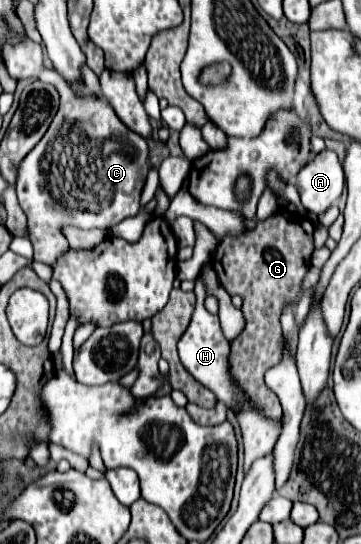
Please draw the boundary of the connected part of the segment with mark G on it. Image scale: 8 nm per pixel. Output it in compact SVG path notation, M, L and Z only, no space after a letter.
M277 210L265 222L259 222L255 230L247 230L241 238L225 238L219 244L219 262L215 262L217 276L229 294L243 298L243 314L247 326L241 336L231 342L231 366L233 376L247 394L263 406L265 414L281 418L281 402L273 390L267 388L263 374L277 366L283 356L283 332L279 316L287 306L295 306L301 296L303 278L309 272L313 256L313 224L309 218L295 212Z

